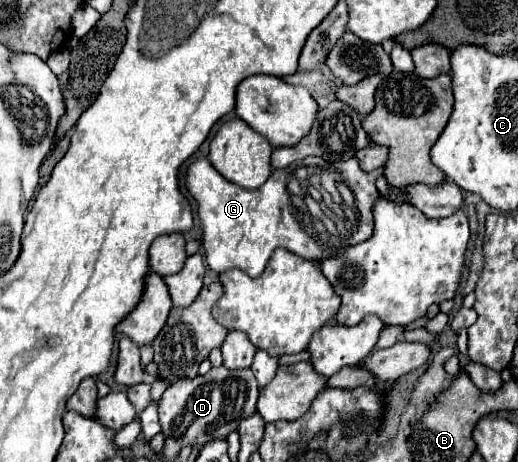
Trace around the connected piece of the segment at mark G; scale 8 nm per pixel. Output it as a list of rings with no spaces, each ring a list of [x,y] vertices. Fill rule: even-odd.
[[[207,159],[195,161],[187,171],[187,189],[199,205],[203,249],[207,265],[215,273],[241,269],[249,277],[259,277],[271,259],[273,251],[283,247],[309,261],[323,261],[325,257],[341,257],[349,245],[367,241],[373,235],[373,205],[381,197],[375,187],[383,169],[365,173],[359,161],[347,159],[337,163],[333,197],[317,201],[317,209],[297,207],[289,189],[289,169],[273,171],[271,177],[253,191],[241,189],[221,177]]]

